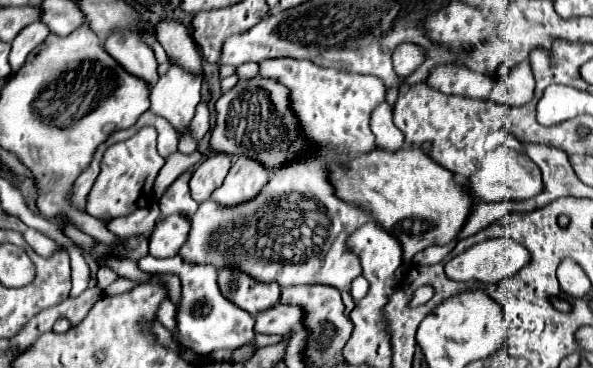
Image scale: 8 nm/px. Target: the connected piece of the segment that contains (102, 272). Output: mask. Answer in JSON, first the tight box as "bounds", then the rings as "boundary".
{"bounds":[97,267,117,291],"boundary":[[[101,267],[97,273],[97,287],[103,291],[107,285],[111,285],[117,279],[117,275],[113,271],[109,271],[107,267]]]}

